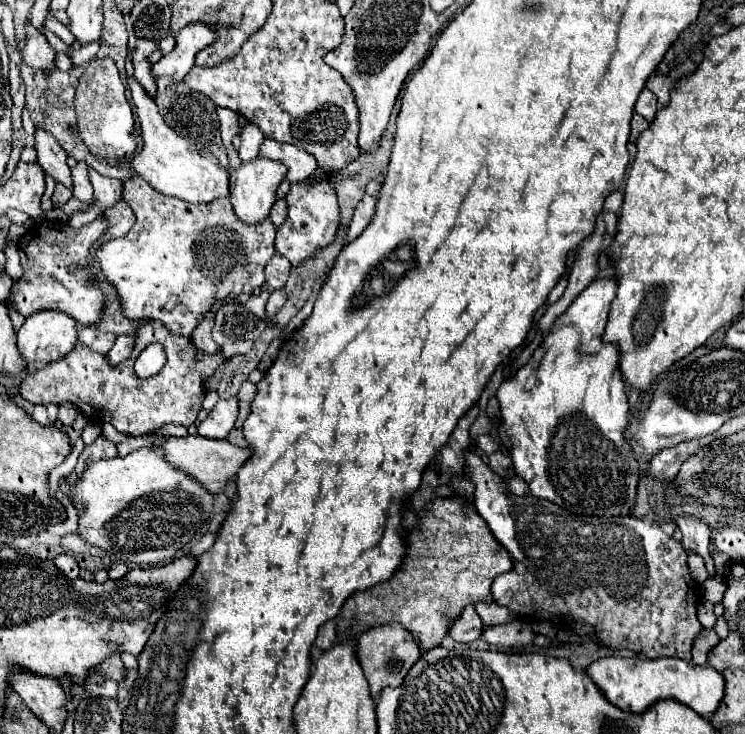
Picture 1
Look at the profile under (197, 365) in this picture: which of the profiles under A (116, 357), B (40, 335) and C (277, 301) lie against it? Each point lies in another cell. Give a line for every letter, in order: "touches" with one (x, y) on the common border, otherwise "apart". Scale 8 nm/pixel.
A: touches (126, 358)
B: touches (61, 357)
C: apart

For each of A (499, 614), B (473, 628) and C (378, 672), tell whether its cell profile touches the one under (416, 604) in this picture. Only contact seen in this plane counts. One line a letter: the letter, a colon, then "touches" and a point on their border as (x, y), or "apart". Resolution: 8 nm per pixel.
A: touches (484, 602)
B: touches (458, 616)
C: touches (400, 625)

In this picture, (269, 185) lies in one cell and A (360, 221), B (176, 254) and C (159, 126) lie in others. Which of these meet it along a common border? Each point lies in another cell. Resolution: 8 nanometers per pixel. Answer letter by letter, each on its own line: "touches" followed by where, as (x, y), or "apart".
A: apart
B: touches (240, 220)
C: touches (228, 183)

